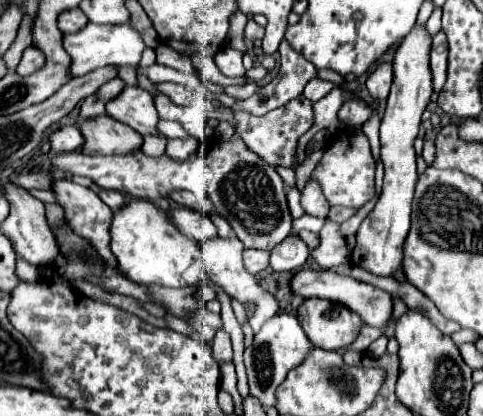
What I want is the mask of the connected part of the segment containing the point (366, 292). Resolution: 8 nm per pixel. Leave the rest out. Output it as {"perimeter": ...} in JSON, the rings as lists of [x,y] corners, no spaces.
{"perimeter":[[[311,268],[301,270],[289,280],[289,288],[291,288],[291,292],[295,292],[295,294],[299,294],[303,298],[325,298],[325,300],[341,302],[347,308],[351,308],[353,312],[357,312],[365,324],[375,326],[375,328],[385,328],[385,324],[389,322],[391,312],[393,312],[393,302],[391,302],[389,292],[385,292],[385,290],[381,290],[377,286],[359,282],[359,280],[355,280],[351,276],[331,272],[331,270],[311,270]]]}

